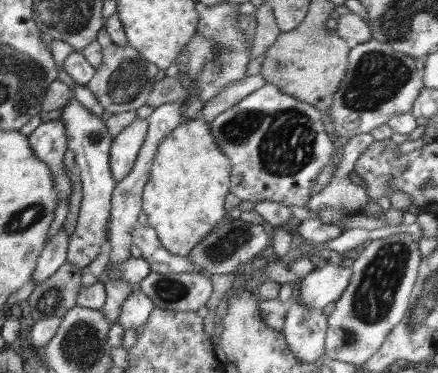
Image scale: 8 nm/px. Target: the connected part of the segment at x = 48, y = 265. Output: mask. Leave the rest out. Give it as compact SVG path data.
M60 229L42 249L36 262L36 270L32 274L32 280L36 284L52 276L64 262L67 262L67 250L70 236L64 229Z

